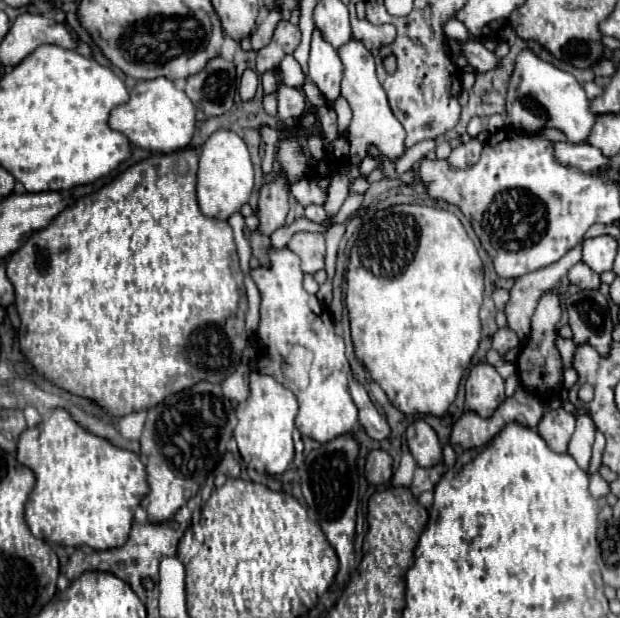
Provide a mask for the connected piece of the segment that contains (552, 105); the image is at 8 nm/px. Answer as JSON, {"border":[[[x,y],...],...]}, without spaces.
{"border":[[[525,48],[515,58],[515,68],[507,88],[507,116],[505,124],[515,130],[535,132],[539,128],[557,128],[567,140],[583,142],[591,132],[595,114],[589,112],[589,98],[581,84],[569,72],[541,60],[531,48]]]}

